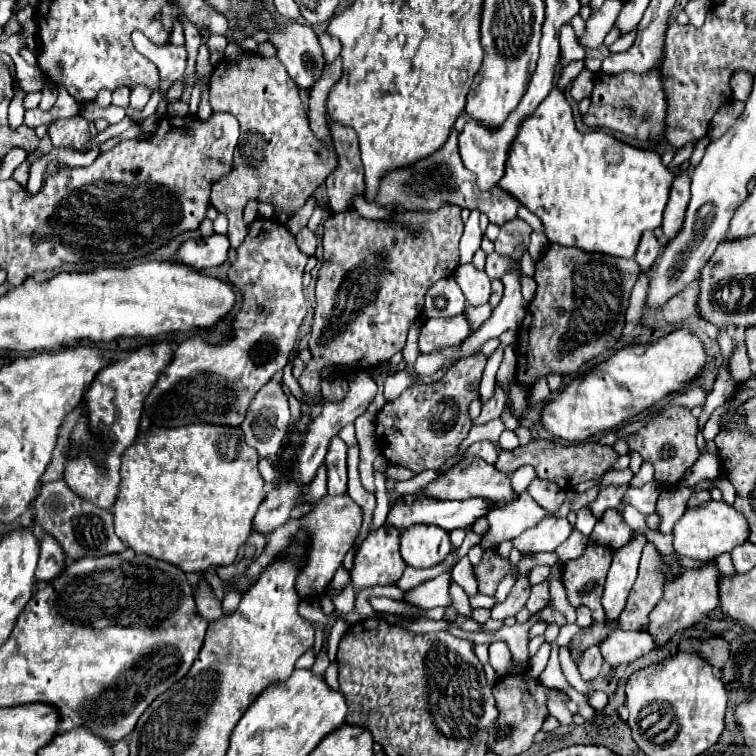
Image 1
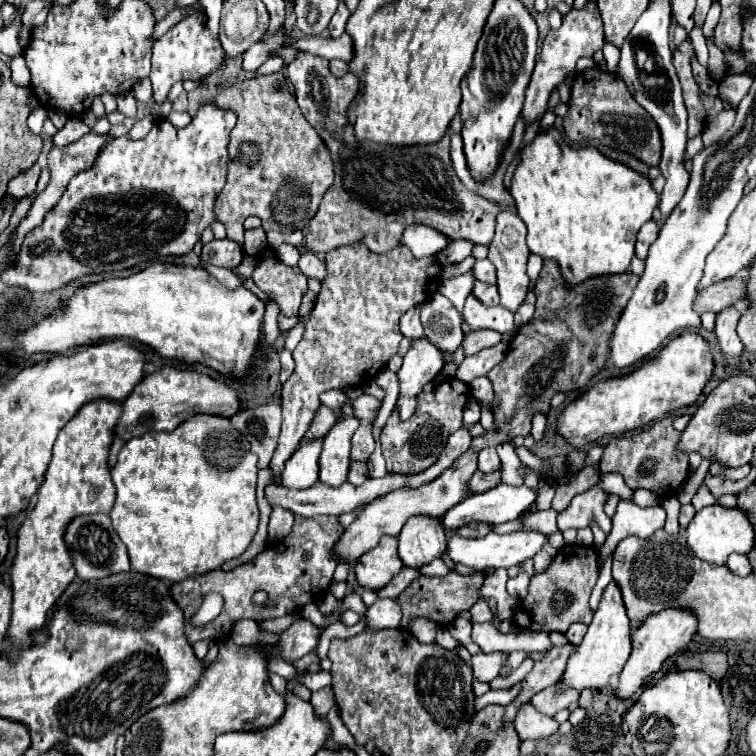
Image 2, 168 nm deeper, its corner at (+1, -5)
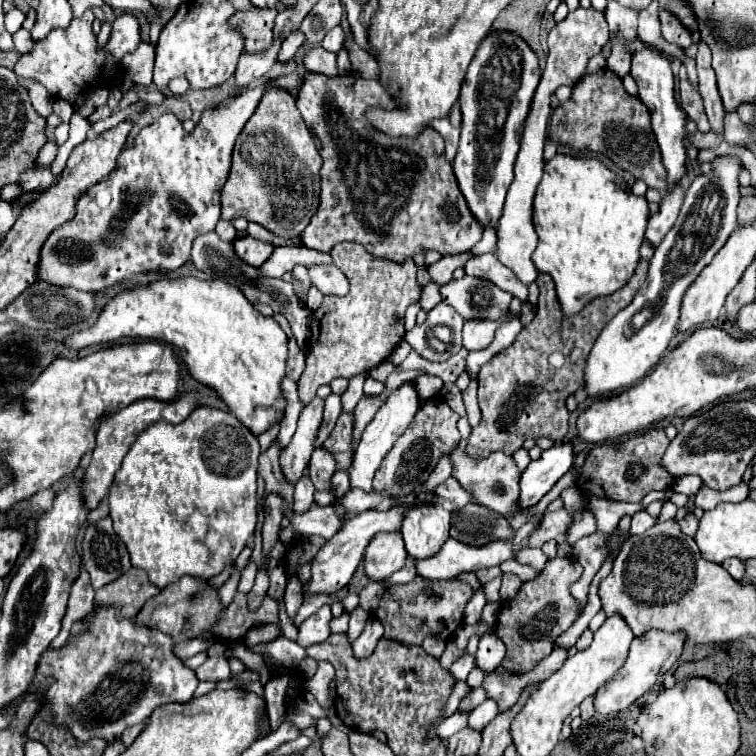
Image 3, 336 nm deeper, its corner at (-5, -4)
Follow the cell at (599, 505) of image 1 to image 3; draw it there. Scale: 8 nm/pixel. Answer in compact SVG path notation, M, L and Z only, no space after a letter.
M564 509L554 511L554 513L546 513L542 523L538 525L538 529L534 529L528 535L528 543L524 547L542 547L550 539L560 539L566 531L568 521L570 521L570 517Z

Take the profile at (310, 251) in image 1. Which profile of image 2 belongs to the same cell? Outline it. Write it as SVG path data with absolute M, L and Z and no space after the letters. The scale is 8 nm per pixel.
M306 250L306 252L300 254L298 268L300 268L308 278L318 278L318 280L322 280L324 274L326 274L324 262L322 262L314 252L310 252L310 250Z

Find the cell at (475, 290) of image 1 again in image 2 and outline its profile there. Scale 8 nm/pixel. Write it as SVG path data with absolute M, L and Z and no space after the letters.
M468 294L466 298L464 320L468 322L468 330L492 328L502 334L514 333L516 330L513 313L504 308L488 308L474 294Z

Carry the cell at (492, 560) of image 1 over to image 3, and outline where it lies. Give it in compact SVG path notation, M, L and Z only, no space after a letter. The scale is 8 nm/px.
M416 577L406 585L390 587L380 599L374 617L384 625L384 637L396 639L404 645L422 645L426 637L450 639L460 627L464 617L464 607L470 601L470 585L458 579L454 581L430 581Z

